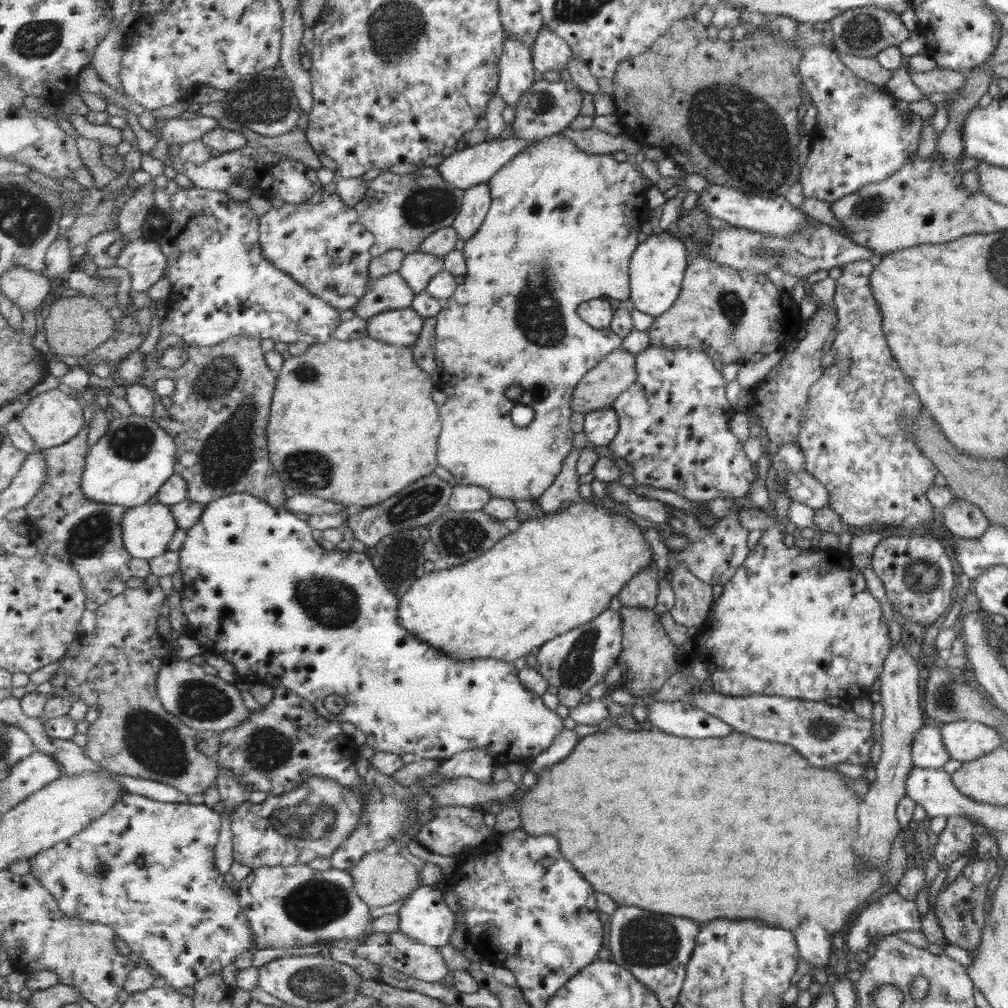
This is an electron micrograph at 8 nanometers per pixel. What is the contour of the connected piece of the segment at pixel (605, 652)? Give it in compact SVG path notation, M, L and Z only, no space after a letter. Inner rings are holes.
M608 608L602 613L602 615L591 620L591 623L585 624L582 627L576 627L574 631L567 632L549 640L549 642L546 642L538 650L538 654L536 655L537 661L533 668L538 670L552 686L558 689L557 697L559 698L559 702L569 708L569 710L578 707L581 704L581 700L589 694L589 690L595 684L603 682L605 676L609 674L609 670L621 660L624 628L626 627L623 616L619 611L611 610L611 608Z

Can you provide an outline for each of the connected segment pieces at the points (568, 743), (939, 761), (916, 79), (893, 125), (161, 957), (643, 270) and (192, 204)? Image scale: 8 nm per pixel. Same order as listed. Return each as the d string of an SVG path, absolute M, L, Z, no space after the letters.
M565 727L562 734L554 740L554 743L545 752L534 759L528 769L539 777L542 770L549 769L553 764L565 760L575 750L579 739L576 731Z
M923 725L917 729L910 744L913 767L941 769L949 760L938 728Z
M935 66L929 72L917 72L908 74L913 83L923 94L933 94L933 92L952 92L956 86L963 83L963 75L955 73L953 70L945 70Z
M815 46L810 47L805 50L802 54L801 61L798 63L798 74L800 75L800 83L803 83L805 86L805 95L807 96L805 101L808 101L813 105L815 109L815 126L810 130L811 132L807 134L809 137L809 151L806 156L804 164L801 166L800 171L798 171L799 176L798 180L801 186L801 194L805 198L817 198L817 200L823 200L825 202L833 202L842 196L845 196L847 193L857 190L859 187L869 183L876 183L880 180L886 179L887 176L893 174L897 168L905 162L905 159L917 151L917 146L919 142L919 136L921 134L921 122L922 119L914 114L912 111L909 111L907 103L905 101L895 98L891 94L886 92L880 92L879 87L873 86L865 80L859 79L857 76L854 76L838 59L838 52L835 52L831 47Z
M129 794L122 796L114 807L94 820L89 827L84 828L78 835L69 840L56 844L46 851L40 852L37 856L30 859L32 862L33 876L38 877L41 884L56 898L59 906L68 915L86 921L106 924L115 929L121 938L132 951L138 960L154 969L159 973L166 984L182 991L187 987L194 987L199 982L205 980L207 976L221 974L221 970L229 964L237 962L237 957L243 953L252 951L256 948L254 944L254 932L250 927L249 916L242 910L241 900L238 891L231 891L229 876L219 872L218 865L215 864L215 847L218 846L220 832L222 831L223 814L221 810L214 809L202 804L191 804L189 802L159 802L141 796L140 794Z
M662 232L651 234L637 247L630 264L631 294L634 308L653 317L659 317L670 310L681 294L686 270L691 261L691 254L686 244L672 234Z
M194 185L173 193L170 203L172 209L168 213L157 209L148 213L149 219L162 219L162 225L154 232L152 230L150 240L160 244L168 256L164 277L172 286L166 298L167 318L163 318L163 334L181 336L187 348L214 347L232 336L258 336L287 345L294 342L321 344L333 338L333 332L341 324L339 309L303 288L293 276L267 260L260 243L260 217L246 201L233 201L226 191Z

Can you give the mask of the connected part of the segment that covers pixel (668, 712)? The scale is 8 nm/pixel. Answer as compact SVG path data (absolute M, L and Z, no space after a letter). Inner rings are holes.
M655 701L648 705L648 720L652 726L675 736L689 738L721 738L733 730L726 721L711 716L690 701Z

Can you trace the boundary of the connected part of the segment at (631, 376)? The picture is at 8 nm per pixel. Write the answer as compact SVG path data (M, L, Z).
M618 348L610 352L595 368L592 368L574 390L573 409L584 415L601 408L610 408L622 395L629 391L638 380L637 354L629 352L626 348Z

